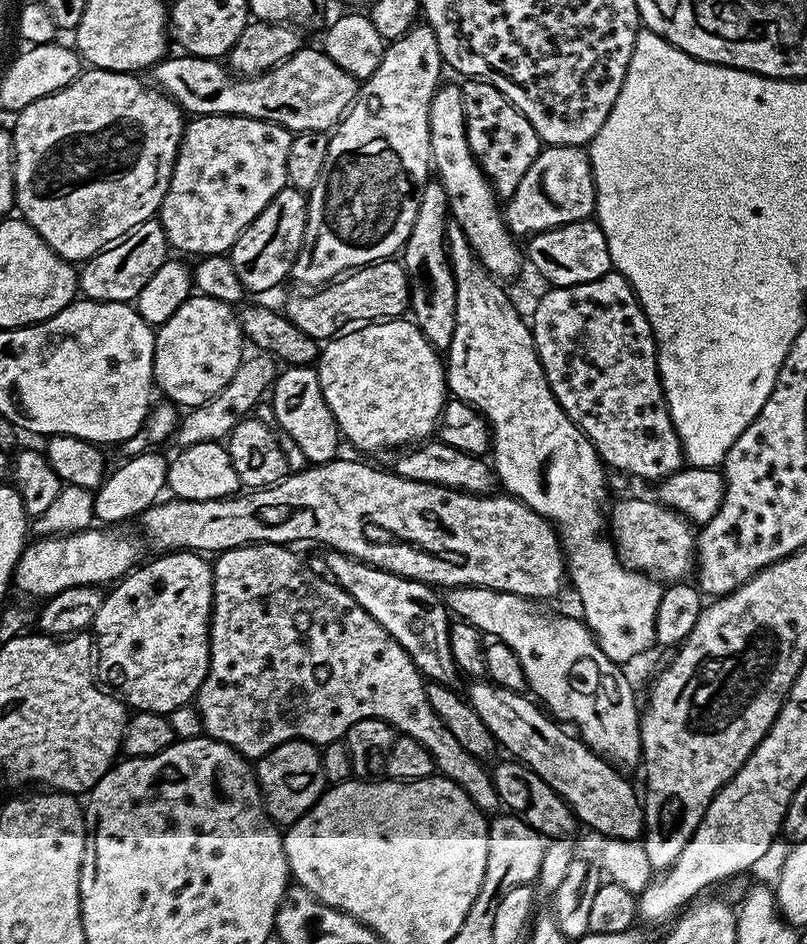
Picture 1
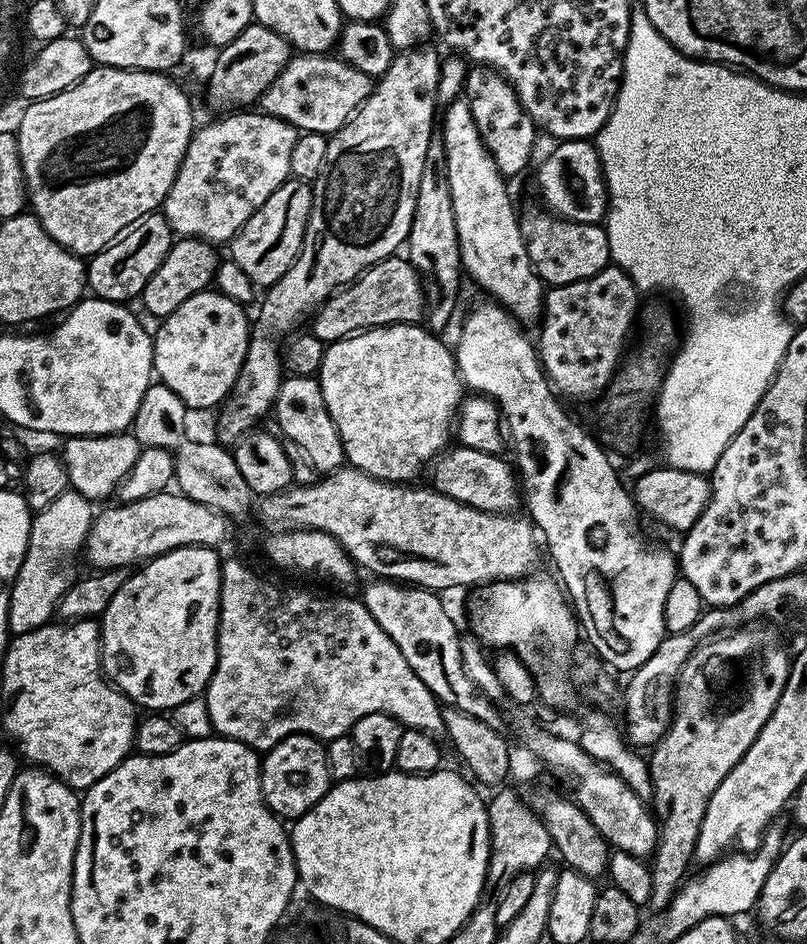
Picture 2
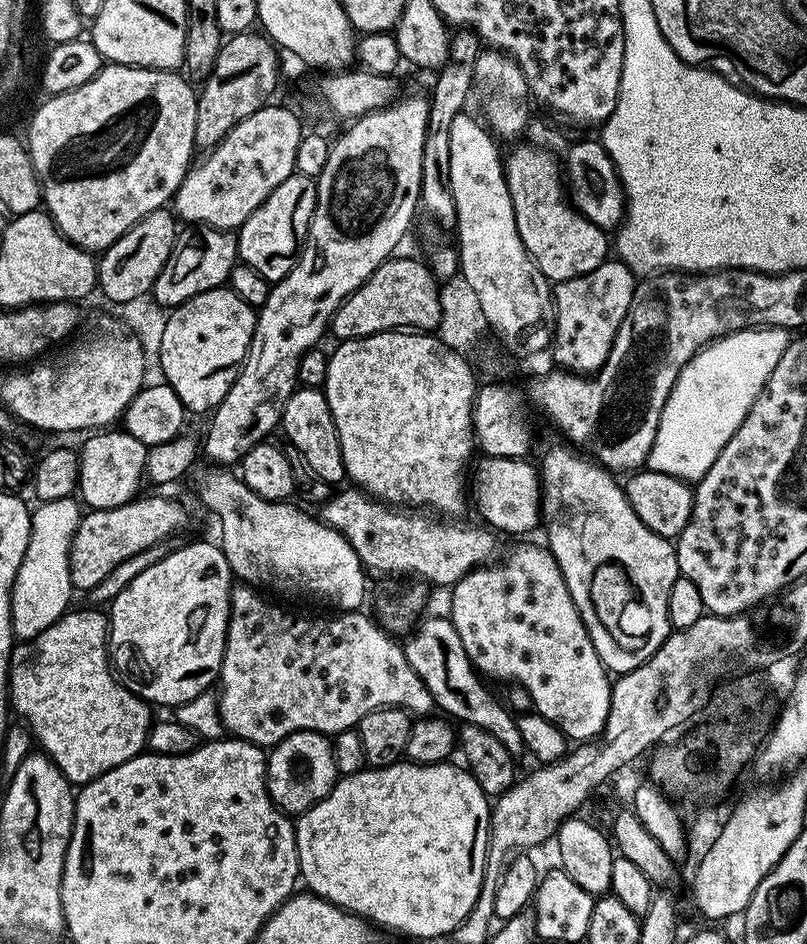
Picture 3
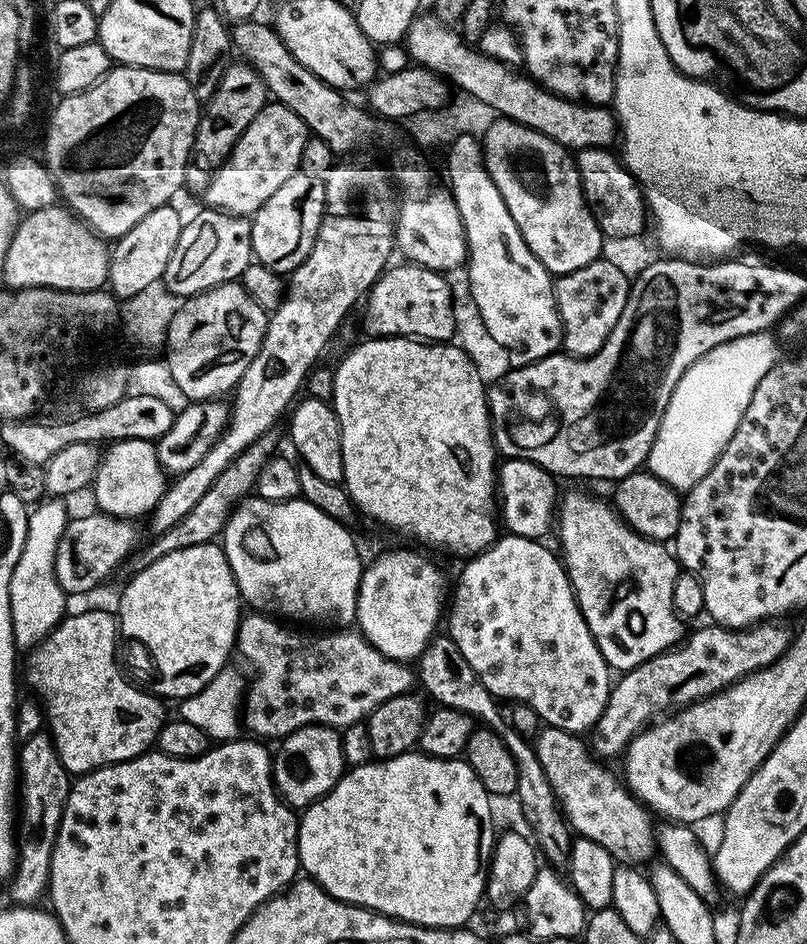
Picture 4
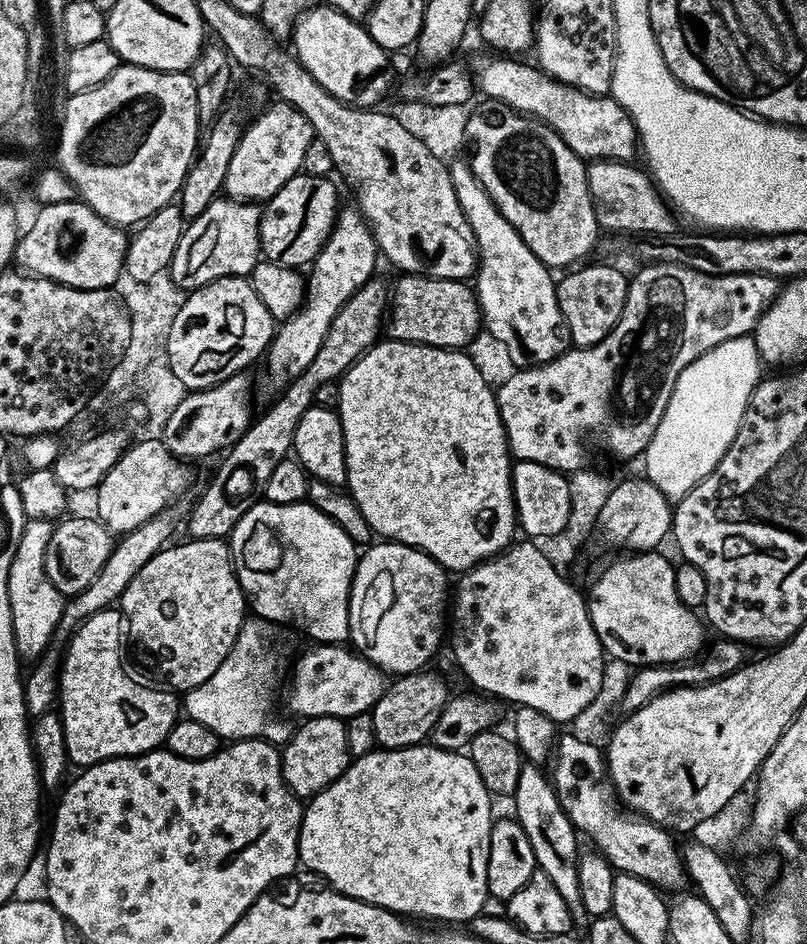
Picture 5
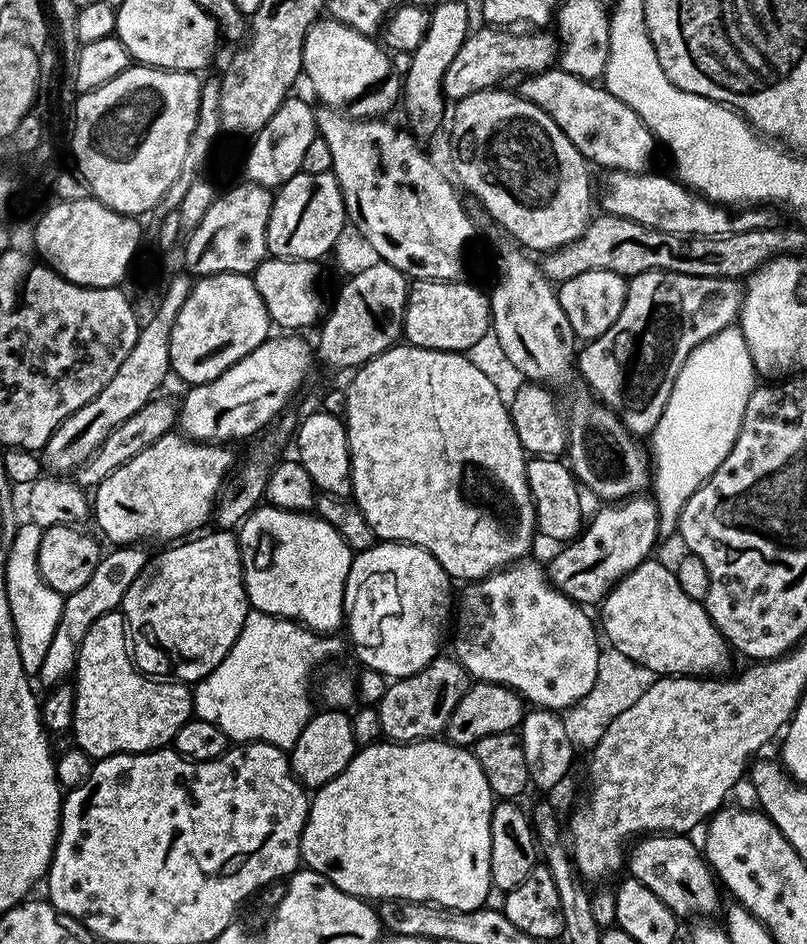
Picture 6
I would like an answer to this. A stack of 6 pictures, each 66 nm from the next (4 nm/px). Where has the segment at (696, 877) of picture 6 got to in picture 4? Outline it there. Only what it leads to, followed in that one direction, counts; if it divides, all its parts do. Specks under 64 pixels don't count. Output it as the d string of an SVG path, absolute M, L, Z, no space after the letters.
M547 726L541 727L534 736L538 762L542 762L542 770L546 770L546 778L560 804L560 811L568 821L568 827L577 837L604 846L621 865L640 866L643 860L651 861L652 852L654 856L658 848L658 836L654 824L652 828L653 817L649 809L632 795L617 773L616 777L610 769L603 768L593 749L580 740L575 732Z

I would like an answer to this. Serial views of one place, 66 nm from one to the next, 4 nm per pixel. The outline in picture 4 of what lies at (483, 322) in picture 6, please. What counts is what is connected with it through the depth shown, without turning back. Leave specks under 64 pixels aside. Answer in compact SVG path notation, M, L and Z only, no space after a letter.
M399 263L385 268L366 293L364 328L368 332L365 333L372 338L410 336L429 342L451 341L455 334L455 306L445 277L421 264Z

